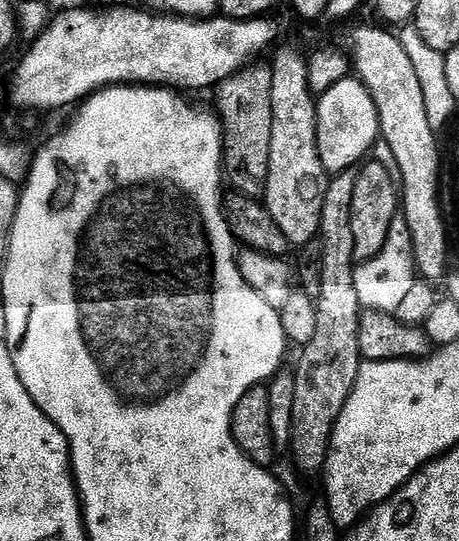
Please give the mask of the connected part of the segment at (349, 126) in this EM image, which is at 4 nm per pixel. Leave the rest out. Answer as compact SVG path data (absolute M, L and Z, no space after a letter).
M348 76L341 80L341 84L333 84L333 88L329 88L329 92L325 92L318 99L315 115L319 145L318 162L326 168L328 175L342 174L358 167L359 158L366 159L375 138L377 142L380 137L379 113L375 101L358 77Z

